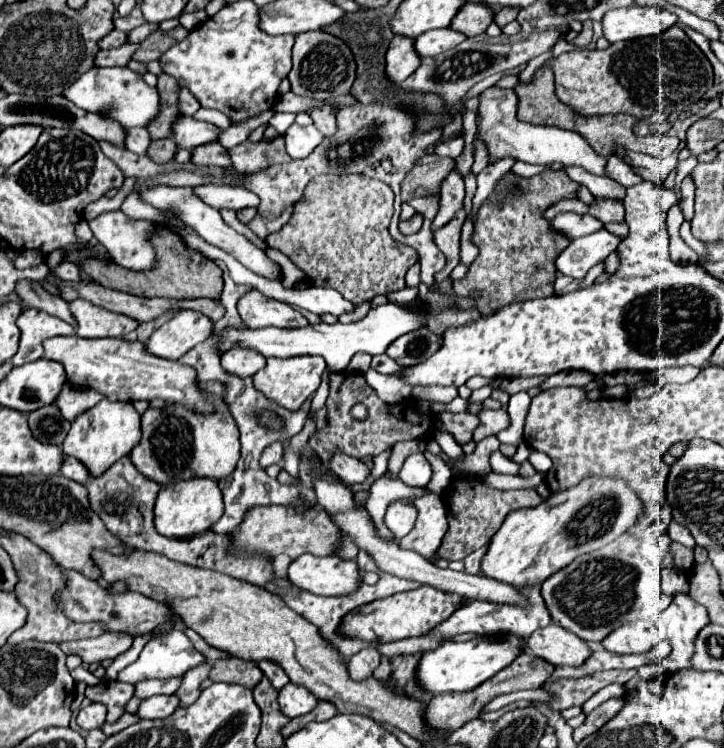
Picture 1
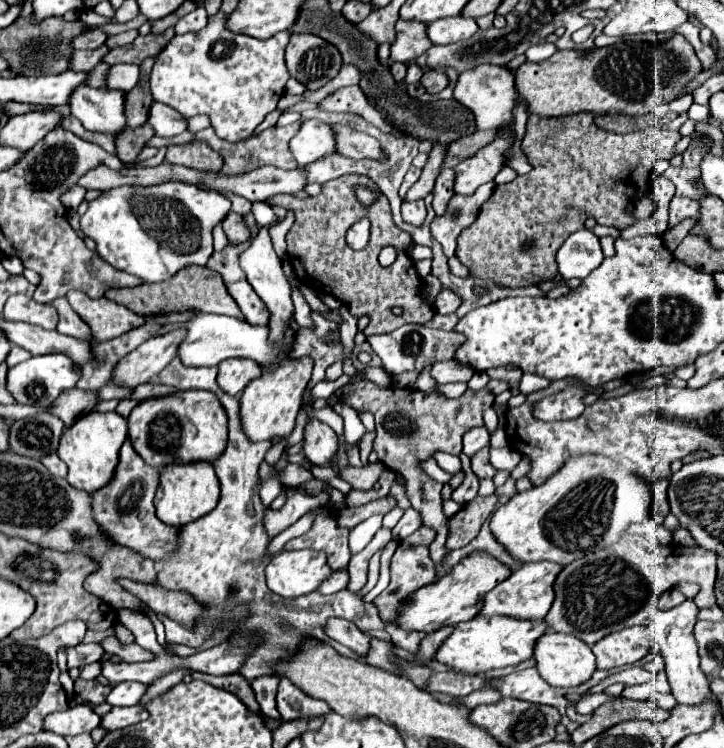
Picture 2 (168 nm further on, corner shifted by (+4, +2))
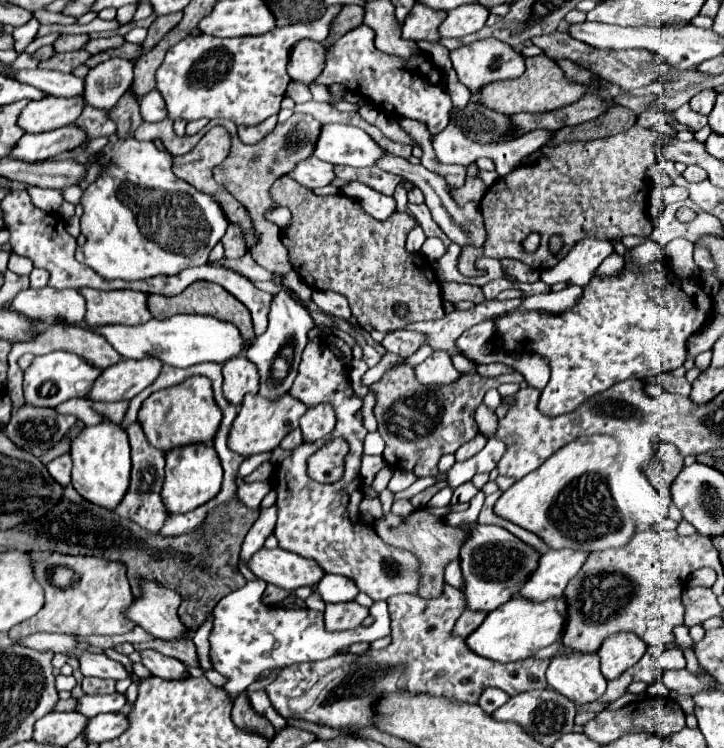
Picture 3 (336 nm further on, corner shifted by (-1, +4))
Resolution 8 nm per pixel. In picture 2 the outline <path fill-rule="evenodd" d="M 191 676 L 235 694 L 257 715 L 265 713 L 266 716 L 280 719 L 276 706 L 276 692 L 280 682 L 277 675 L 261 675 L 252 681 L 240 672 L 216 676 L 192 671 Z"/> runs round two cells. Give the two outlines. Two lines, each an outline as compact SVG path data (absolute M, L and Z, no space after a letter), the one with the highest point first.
M192 671L191 676L193 679L208 682L212 686L225 689L235 694L235 696L239 697L241 701L247 705L249 710L255 712L257 715L260 714L260 706L258 706L251 683L240 672L216 676Z
M261 675L250 681L254 690L260 713L265 713L266 716L280 719L276 706L276 692L280 677L277 675Z

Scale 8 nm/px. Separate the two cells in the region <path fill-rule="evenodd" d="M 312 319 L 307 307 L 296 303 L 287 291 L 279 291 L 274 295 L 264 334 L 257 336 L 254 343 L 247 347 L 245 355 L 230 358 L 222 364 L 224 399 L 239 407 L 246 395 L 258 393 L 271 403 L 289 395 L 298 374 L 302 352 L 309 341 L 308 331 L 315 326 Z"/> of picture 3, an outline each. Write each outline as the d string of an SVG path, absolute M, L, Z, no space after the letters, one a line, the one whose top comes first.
M279 291L274 295L274 301L269 311L267 330L261 336L257 336L254 343L245 351L250 363L254 363L257 368L258 394L262 399L273 403L275 400L281 399L282 396L289 395L289 390L298 374L302 352L309 341L308 331L315 326L312 319L307 307L296 303L287 291Z
M239 355L223 362L222 395L229 404L239 407L246 395L259 391L259 375L254 363L246 355Z

